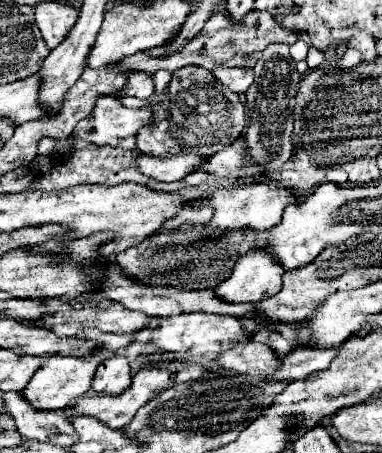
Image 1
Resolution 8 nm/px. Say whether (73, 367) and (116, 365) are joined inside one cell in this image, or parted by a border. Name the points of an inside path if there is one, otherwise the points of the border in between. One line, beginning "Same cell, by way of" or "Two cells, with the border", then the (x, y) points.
Two cells, with the border (91, 389), (99, 364), (102, 364), (111, 356), (123, 353)

